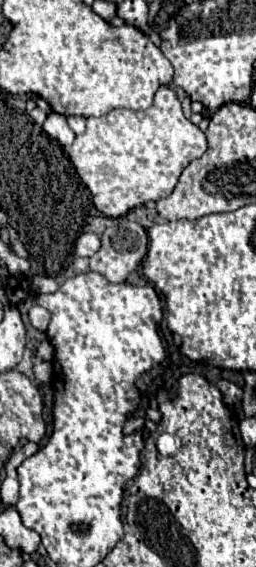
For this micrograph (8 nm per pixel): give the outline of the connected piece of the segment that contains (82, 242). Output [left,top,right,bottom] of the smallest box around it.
[74,234,100,256]

